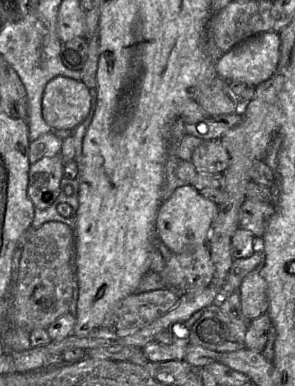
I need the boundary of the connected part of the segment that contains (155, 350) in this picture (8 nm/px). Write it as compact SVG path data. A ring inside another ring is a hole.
M175 323L158 334L142 349L147 361L165 362L184 360L190 344L189 328L183 323Z

